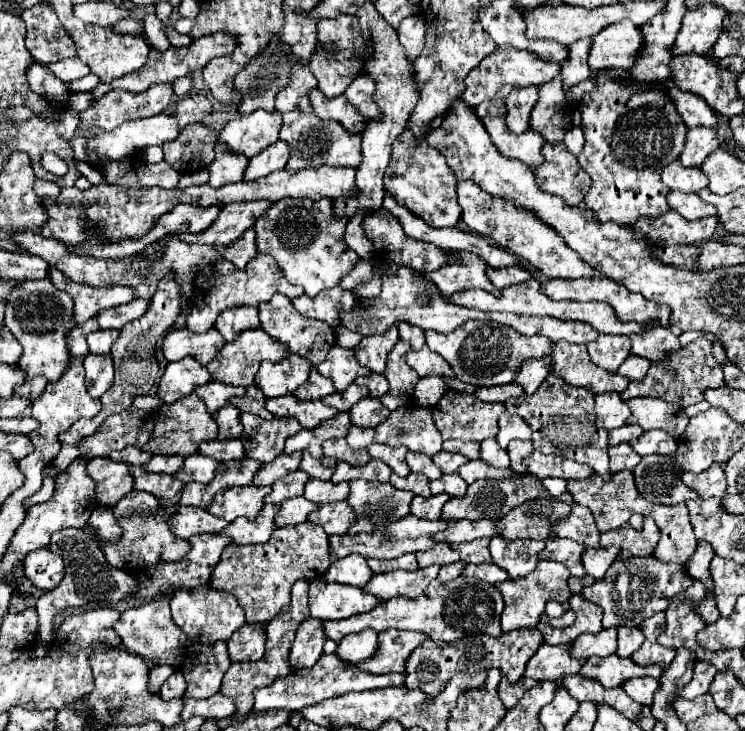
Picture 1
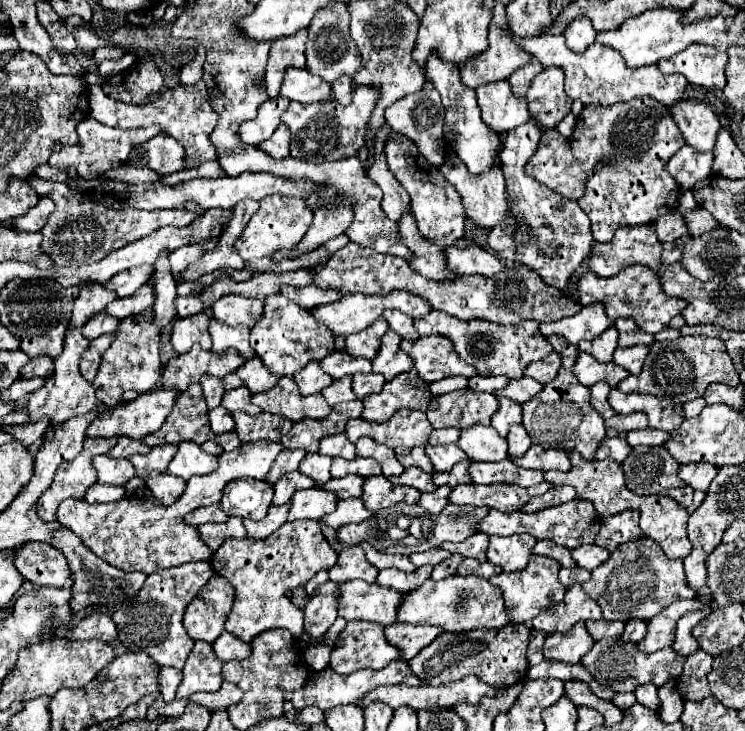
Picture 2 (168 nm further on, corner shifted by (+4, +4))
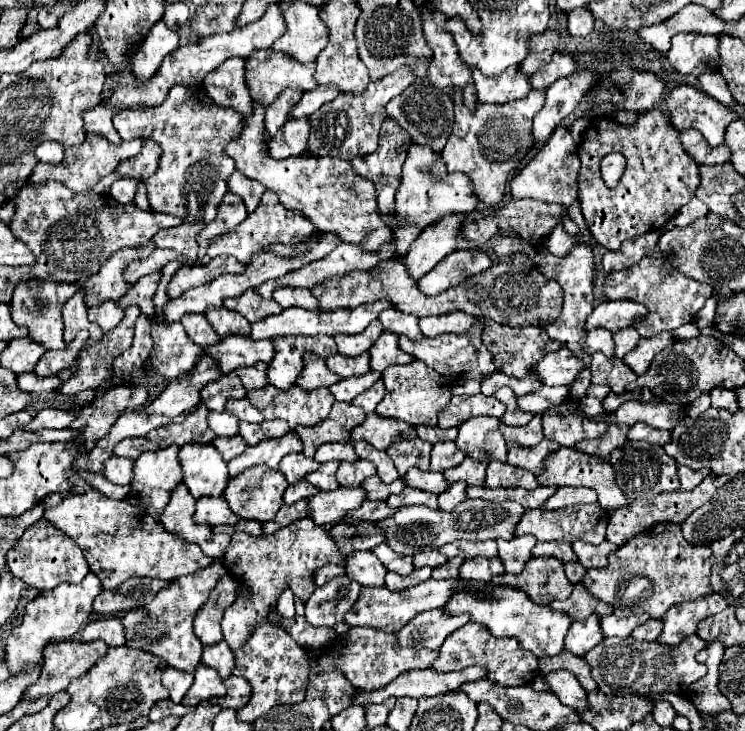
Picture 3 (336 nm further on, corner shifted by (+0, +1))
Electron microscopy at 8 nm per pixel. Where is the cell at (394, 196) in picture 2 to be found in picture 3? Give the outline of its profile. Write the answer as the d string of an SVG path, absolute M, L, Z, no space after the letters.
M386 117L382 127L380 127L380 143L378 149L366 157L354 157L350 163L354 167L354 173L360 173L360 177L366 177L374 183L376 187L376 201L378 201L378 209L382 213L394 213L394 195L398 191L398 181L400 181L400 171L406 159L406 151L412 145L410 135L398 125L398 121L394 121L394 117Z

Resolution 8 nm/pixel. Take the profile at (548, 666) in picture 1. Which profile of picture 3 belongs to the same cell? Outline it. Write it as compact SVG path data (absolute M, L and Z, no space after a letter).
M590 615L586 617L586 621L574 621L566 635L566 651L584 657L594 645L598 645L598 641L604 639L598 621L600 621L598 615Z

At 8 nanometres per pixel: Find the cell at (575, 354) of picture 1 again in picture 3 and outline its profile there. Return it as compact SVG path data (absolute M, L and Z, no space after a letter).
M604 353L592 355L590 371L592 371L592 383L608 385L614 393L624 393L626 385L636 381L636 373L628 365L624 365L622 359L606 357Z

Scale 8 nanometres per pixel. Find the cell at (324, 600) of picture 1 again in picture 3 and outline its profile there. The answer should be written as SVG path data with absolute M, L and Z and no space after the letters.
M458 577L458 579L442 579L442 581L428 579L410 589L404 589L404 591L390 591L386 587L362 587L358 601L346 613L346 623L352 627L360 625L360 627L374 627L374 629L380 629L386 633L398 633L414 615L428 611L428 609L444 607L446 601L450 601L450 597L454 595L456 587L460 587L460 585L464 585L464 583Z

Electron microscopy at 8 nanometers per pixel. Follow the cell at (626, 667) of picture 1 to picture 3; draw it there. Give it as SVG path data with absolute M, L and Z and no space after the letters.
M698 635L686 637L680 645L658 645L642 643L632 637L608 637L590 649L584 659L592 669L592 677L598 683L600 691L612 695L628 695L628 693L676 693L684 695L686 689L706 675L706 667L696 661L696 653L702 651L708 643Z

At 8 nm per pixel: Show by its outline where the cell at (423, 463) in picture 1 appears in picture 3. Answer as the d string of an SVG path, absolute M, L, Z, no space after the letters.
M414 437L414 441L398 441L398 445L390 447L386 453L392 457L398 473L404 475L412 467L428 471L430 451L432 451L432 445L428 441Z

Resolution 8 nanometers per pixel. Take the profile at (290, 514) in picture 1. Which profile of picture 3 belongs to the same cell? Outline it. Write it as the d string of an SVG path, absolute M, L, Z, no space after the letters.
M362 487L358 489L336 489L336 491L320 491L314 497L310 497L310 509L312 519L316 525L334 525L346 519L346 515L362 505L366 499L366 491Z

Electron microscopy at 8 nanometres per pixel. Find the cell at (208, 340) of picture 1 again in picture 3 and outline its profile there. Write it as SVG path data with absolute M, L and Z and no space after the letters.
M190 313L186 317L180 319L180 323L184 325L188 337L200 345L200 347L208 347L208 345L216 345L218 343L218 333L214 333L214 327L208 323L208 319L204 315L196 315Z

